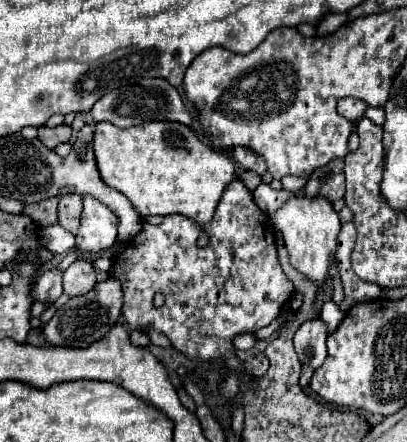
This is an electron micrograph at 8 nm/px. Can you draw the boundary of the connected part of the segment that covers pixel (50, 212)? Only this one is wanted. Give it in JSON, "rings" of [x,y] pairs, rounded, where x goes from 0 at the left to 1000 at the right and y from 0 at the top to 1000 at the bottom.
{"rings":[[[143,446],[133,450],[108,450],[103,459],[74,459],[59,468],[59,482],[79,491],[79,500],[98,514],[123,514],[138,505],[138,468],[143,468]]]}

